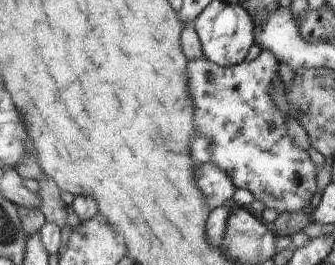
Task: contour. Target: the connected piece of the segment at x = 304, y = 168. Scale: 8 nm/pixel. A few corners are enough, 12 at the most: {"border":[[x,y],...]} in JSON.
{"border":[[270,51],[189,59],[192,153],[298,213],[316,167],[266,91]]}

